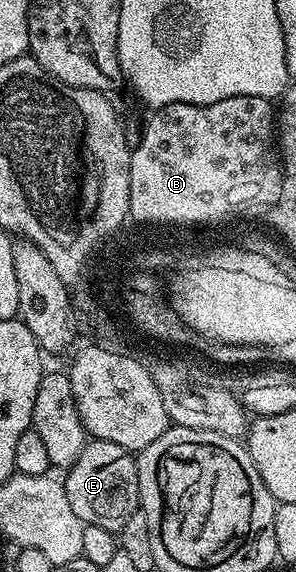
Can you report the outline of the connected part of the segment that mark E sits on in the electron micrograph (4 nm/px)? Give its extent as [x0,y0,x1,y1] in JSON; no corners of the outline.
[62,439,140,535]

